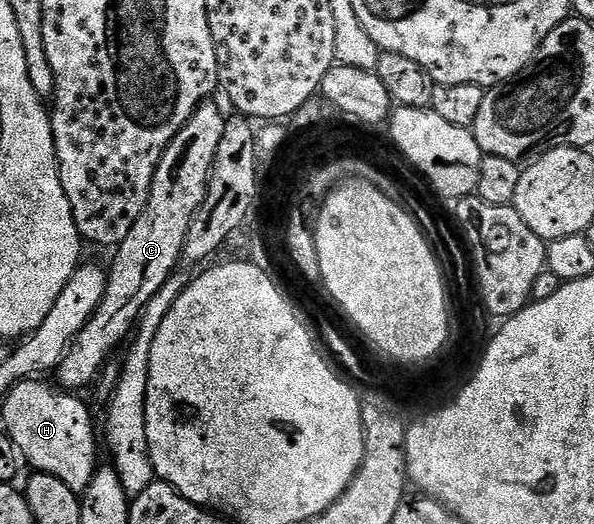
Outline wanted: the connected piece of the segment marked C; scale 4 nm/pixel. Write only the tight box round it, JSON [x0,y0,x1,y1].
[58,104,225,387]

